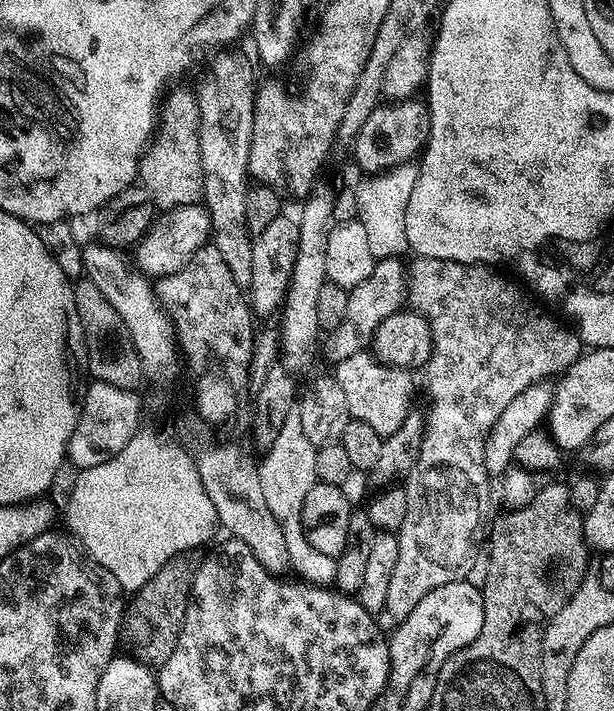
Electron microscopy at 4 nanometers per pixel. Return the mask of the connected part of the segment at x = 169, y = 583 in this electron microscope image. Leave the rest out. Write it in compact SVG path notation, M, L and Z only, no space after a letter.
M196 550L178 554L170 558L170 562L166 562L166 566L162 566L162 570L158 570L158 574L146 582L146 586L131 593L124 610L124 623L120 625L122 648L131 659L159 670L166 658L174 654L178 634L186 618L186 606L192 599L192 583L198 574L201 559L201 553Z

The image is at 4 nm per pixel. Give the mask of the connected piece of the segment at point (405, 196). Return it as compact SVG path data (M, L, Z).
M415 163L398 164L393 168L387 168L384 172L378 172L364 178L360 185L355 185L354 191L358 198L358 219L362 226L366 226L366 238L370 241L370 250L376 253L377 260L390 260L403 257L403 252L409 251L406 242L406 206L410 202L410 193L414 191L414 182L420 173Z

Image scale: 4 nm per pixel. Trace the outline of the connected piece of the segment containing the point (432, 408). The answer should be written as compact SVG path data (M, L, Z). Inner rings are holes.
M425 256L413 261L406 268L406 300L411 311L425 316L431 323L432 353L422 369L424 392L428 395L428 413L422 416L424 437L416 455L416 465L403 485L406 522L402 522L396 536L398 562L394 566L394 575L390 577L384 606L384 612L392 622L405 620L410 610L430 594L430 590L469 575L472 539L480 528L480 492L486 491L490 483L484 465L484 444L496 425L496 419L510 402L514 402L514 398L518 398L518 394L522 394L522 390L563 373L582 355L579 335L571 327L563 328L550 313L543 312L519 283L511 284L506 277L496 273L499 271L495 267Z

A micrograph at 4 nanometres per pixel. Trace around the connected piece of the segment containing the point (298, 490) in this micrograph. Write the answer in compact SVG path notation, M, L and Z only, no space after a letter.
M293 414L282 422L282 430L278 430L278 438L274 438L274 446L263 453L264 461L258 464L258 478L262 482L262 495L266 497L266 506L270 506L270 514L280 520L282 534L286 534L286 550L290 550L291 571L297 572L301 581L313 586L328 586L336 579L336 557L318 554L310 542L306 542L306 534L300 521L300 504L306 500L316 479L317 445L302 434L302 422L299 415Z

